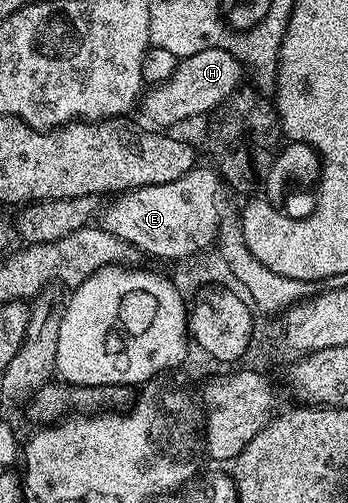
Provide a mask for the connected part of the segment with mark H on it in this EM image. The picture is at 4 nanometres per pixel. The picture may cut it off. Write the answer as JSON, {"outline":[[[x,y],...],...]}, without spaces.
{"outline":[[[209,47],[205,51],[197,51],[197,55],[182,58],[177,71],[165,79],[165,83],[152,85],[142,94],[141,109],[143,105],[144,115],[155,127],[171,127],[167,125],[179,125],[190,117],[199,117],[207,112],[210,114],[244,84],[243,71],[245,65],[227,47]]]}

